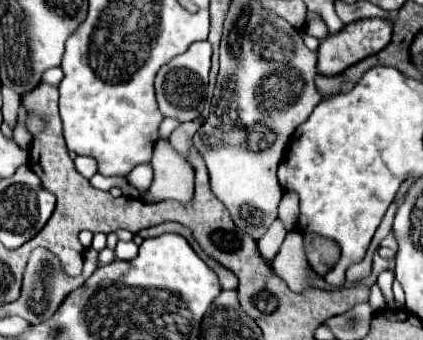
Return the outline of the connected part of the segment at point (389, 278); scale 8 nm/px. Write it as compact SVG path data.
M393 269L381 271L381 275L379 275L379 279L377 279L377 283L379 283L379 287L381 287L381 291L383 291L383 295L385 295L387 301L393 299L393 293L391 293L391 283L393 283L393 279L395 279Z

